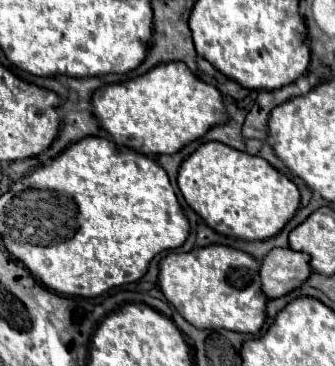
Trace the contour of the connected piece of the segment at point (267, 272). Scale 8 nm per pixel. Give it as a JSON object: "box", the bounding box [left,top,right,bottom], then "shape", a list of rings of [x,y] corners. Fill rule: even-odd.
{"box":[260,248,312,298],"shape":[[[274,248],[262,260],[260,280],[268,298],[280,298],[300,288],[312,274],[310,256],[292,248]]]}

